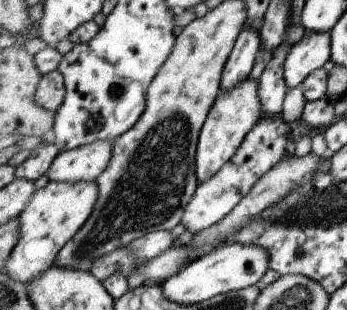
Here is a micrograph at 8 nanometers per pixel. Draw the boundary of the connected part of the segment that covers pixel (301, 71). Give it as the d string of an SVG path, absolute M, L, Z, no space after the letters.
M305 29L300 41L294 44L285 63L285 81L289 89L306 81L314 71L331 62L331 31Z

